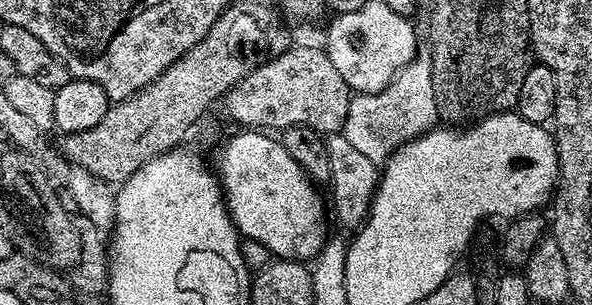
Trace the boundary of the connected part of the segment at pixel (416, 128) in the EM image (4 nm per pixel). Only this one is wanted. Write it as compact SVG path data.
M419 51L404 69L392 76L391 82L381 91L355 93L352 96L349 115L345 115L341 133L350 146L361 151L366 158L383 163L412 137L419 137L427 130L436 128L438 121L437 101L433 99L431 54Z

